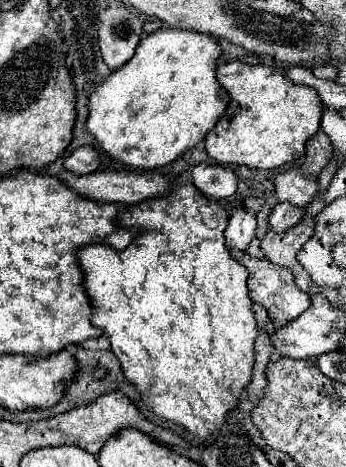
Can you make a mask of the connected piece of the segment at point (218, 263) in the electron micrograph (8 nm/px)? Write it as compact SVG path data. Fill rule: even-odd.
M175 181L173 191L167 197L161 199L151 199L143 201L139 205L133 205L129 211L121 213L121 225L125 227L139 227L141 233L131 241L131 245L125 247L125 251L113 251L105 249L105 245L87 245L79 251L79 263L85 273L85 287L93 303L93 317L91 323L99 329L105 331L105 335L111 341L111 351L121 363L121 369L129 383L135 385L135 389L141 393L143 403L163 421L171 421L185 431L189 431L193 437L205 439L213 433L217 433L225 423L227 423L227 413L231 409L239 407L239 399L247 391L249 383L253 381L253 367L255 367L255 339L257 339L257 325L255 325L255 311L253 311L253 301L247 293L247 269L237 263L229 251L225 249L225 237L223 231L227 227L227 211L213 199L205 197L201 191L195 189L195 185Z

